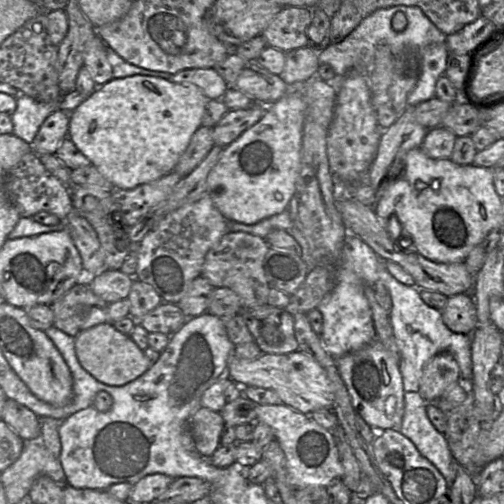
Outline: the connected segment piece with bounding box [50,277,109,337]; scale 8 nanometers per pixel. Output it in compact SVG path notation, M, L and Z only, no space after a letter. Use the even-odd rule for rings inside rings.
M85 277L52 303L53 326L76 337L80 332L109 322L109 304L94 294Z

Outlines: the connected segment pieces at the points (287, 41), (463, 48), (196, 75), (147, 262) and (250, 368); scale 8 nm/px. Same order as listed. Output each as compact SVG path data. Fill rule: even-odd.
M282 8L263 31L268 46L286 53L309 45L307 30L312 22L311 8Z
M480 15L475 21L466 24L458 31L446 35L448 54L449 52L467 54L480 41L501 26L496 26L491 20Z
M194 68L173 75L172 82L193 84L199 87L209 100L221 99L229 85L213 68Z
M208 194L203 195L198 201L194 203L184 205L181 208L172 211L171 213L167 214L158 223L158 225L153 230L149 231L142 239L138 250L136 273L133 278L152 286L155 289L155 291L160 295L163 302L177 304L186 295L192 281L198 276L201 276L202 266L204 264L205 256L208 253L208 251L212 247L214 247L225 234L229 232L229 222L235 221L228 221L215 207Z
M296 351L287 354L265 354L258 358L242 359L231 354L228 377L241 387L261 387L274 391L283 404L309 415L320 409L332 409L334 392L325 370L307 354Z

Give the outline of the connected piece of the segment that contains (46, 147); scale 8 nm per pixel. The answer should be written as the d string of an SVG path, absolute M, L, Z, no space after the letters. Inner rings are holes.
M56 110L40 126L32 144L32 151L37 155L55 155L61 142L68 137L69 114Z

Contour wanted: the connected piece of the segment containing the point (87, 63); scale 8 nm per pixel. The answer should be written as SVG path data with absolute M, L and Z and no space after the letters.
M97 34L86 43L83 66L88 69L97 87L114 78L106 50L106 43Z

